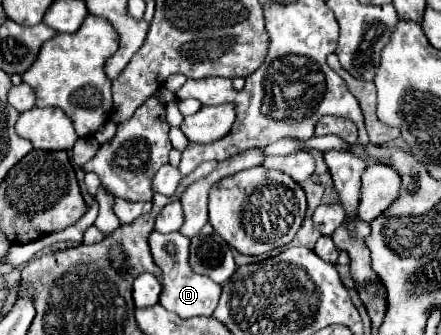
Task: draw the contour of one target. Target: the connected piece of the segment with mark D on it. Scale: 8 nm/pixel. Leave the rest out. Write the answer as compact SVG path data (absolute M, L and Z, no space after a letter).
M153 230L149 234L149 248L153 254L155 264L163 270L163 291L160 294L159 303L169 311L174 312L181 318L193 318L193 316L213 316L219 296L221 296L221 286L215 284L211 278L203 278L195 274L189 268L189 238L183 236L181 232L169 232L169 234L159 234Z

